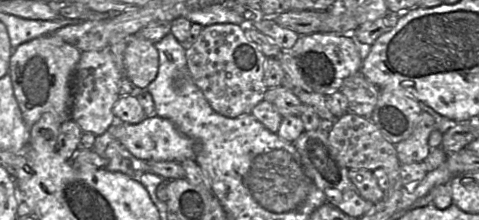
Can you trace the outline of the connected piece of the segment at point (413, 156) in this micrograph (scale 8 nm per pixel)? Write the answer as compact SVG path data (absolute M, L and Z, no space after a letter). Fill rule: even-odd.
M422 111L411 133L405 140L396 144L397 156L401 164L424 161L431 150L429 136L436 129L434 117Z

